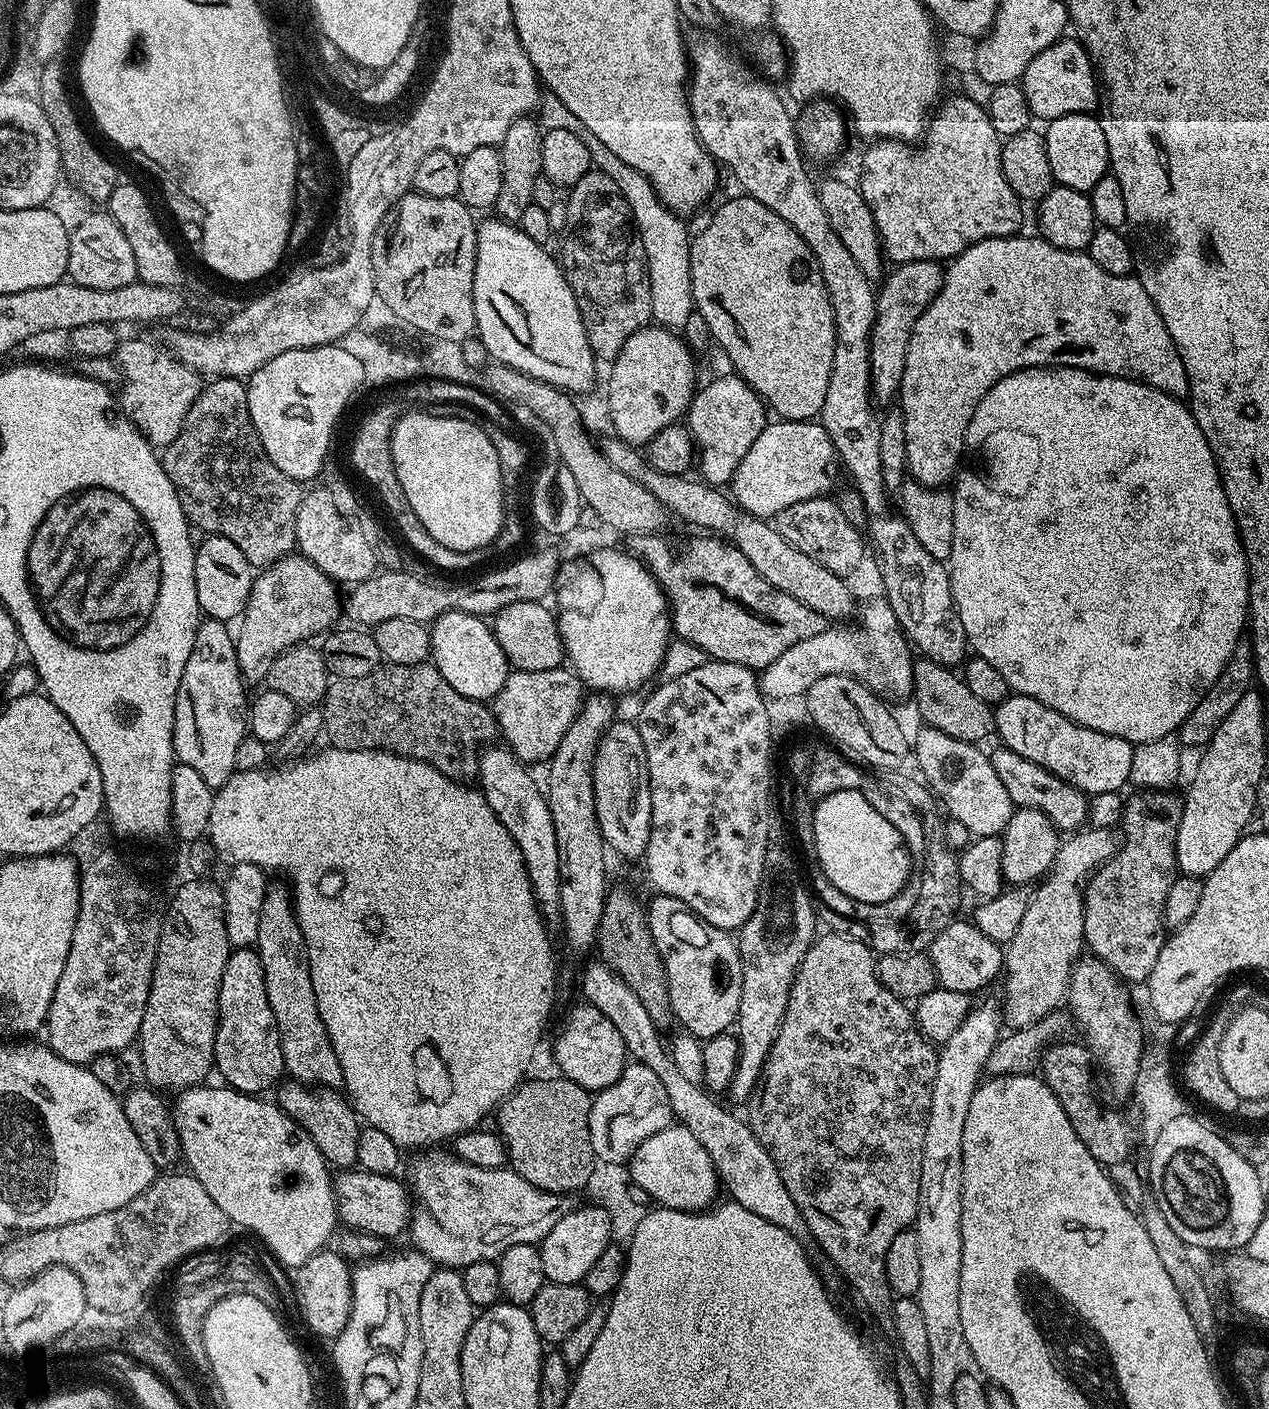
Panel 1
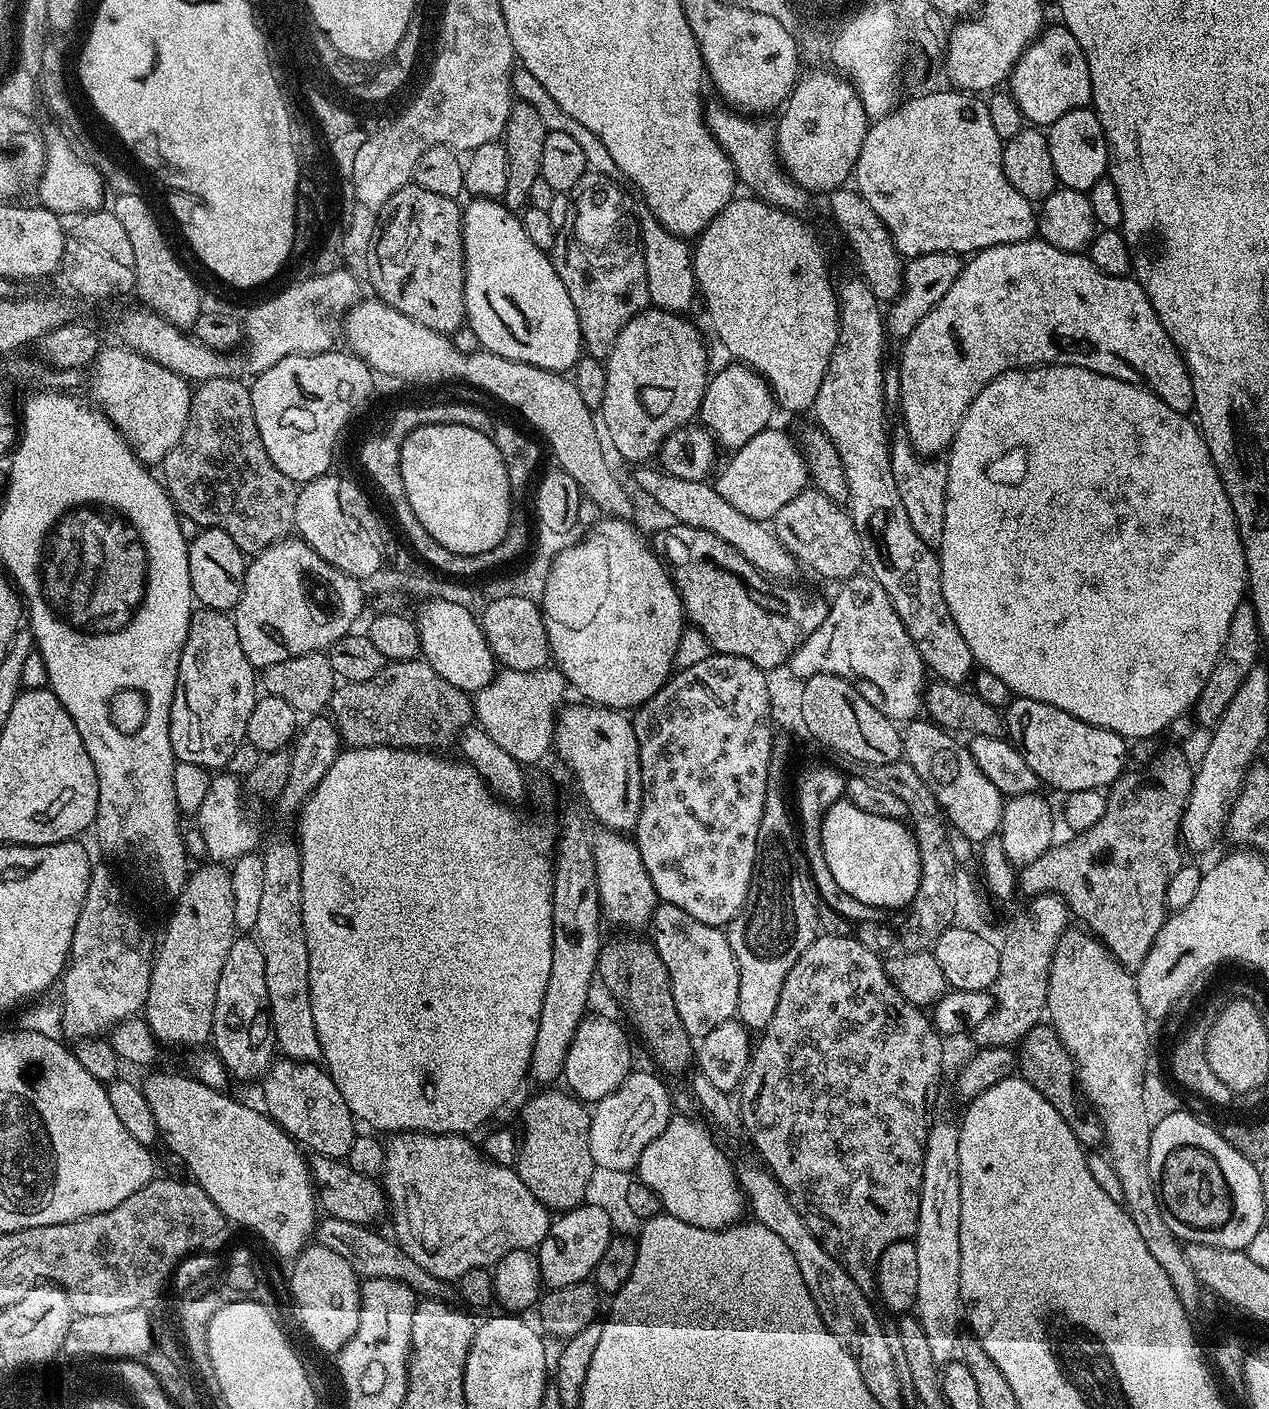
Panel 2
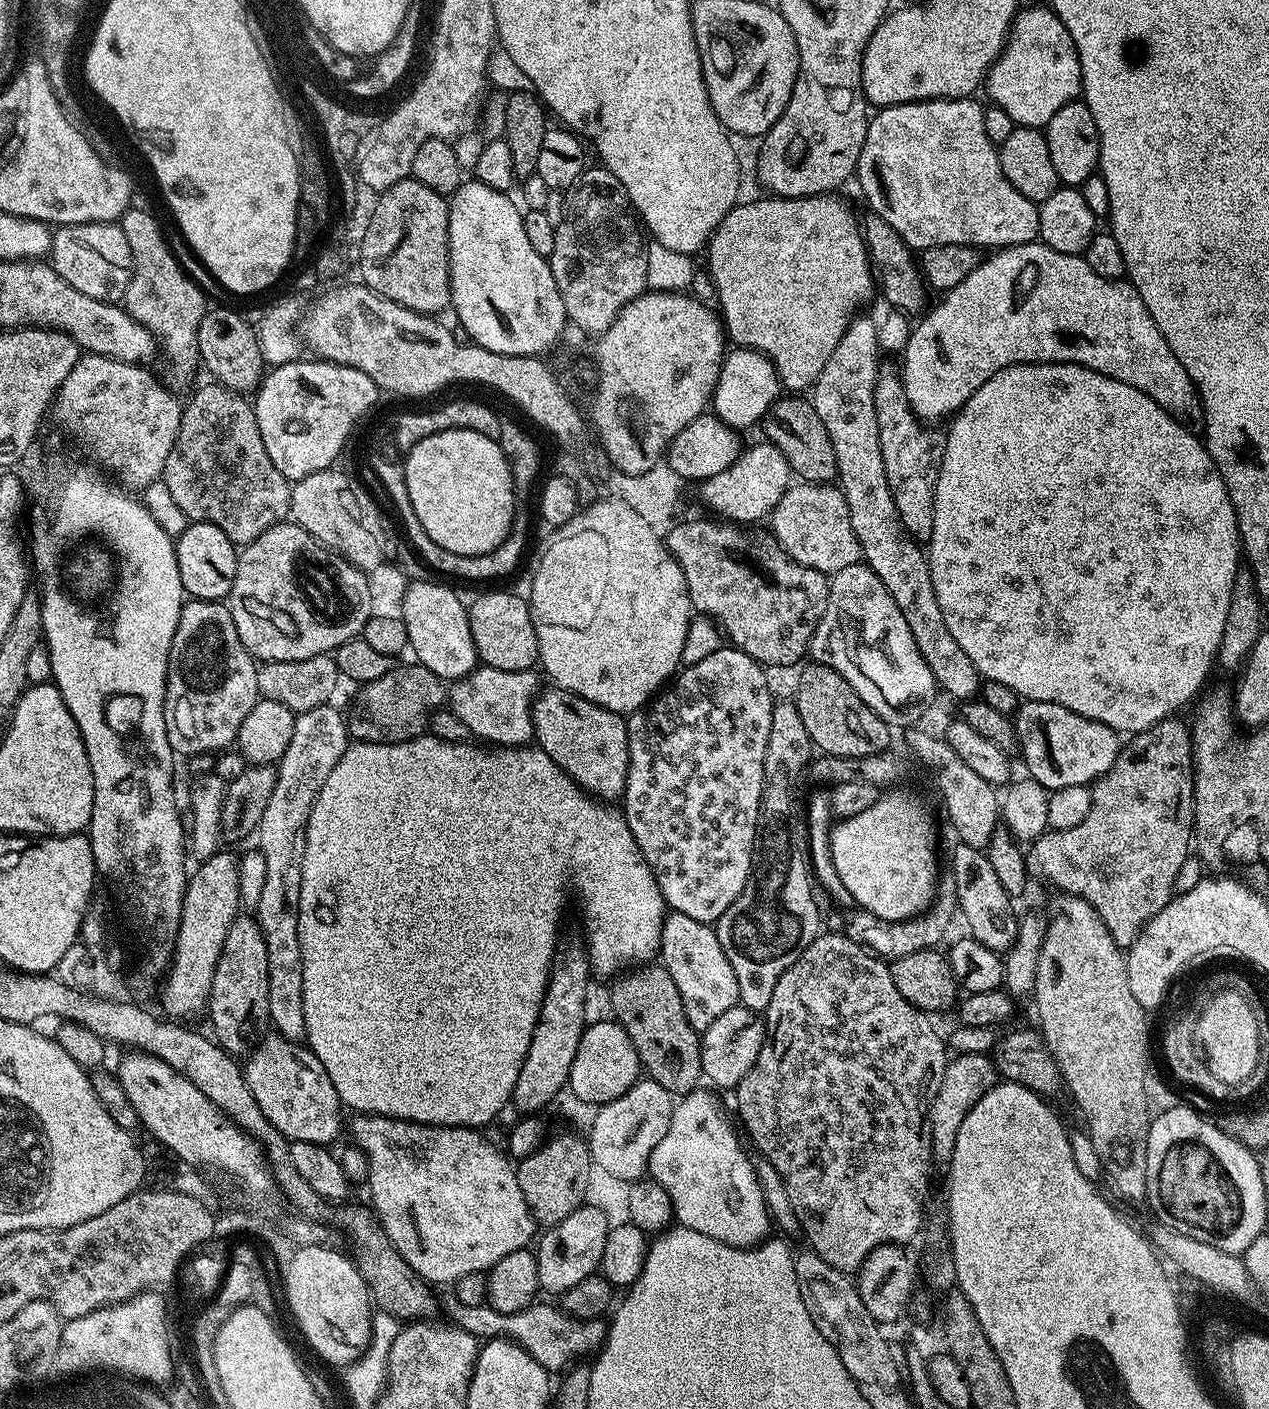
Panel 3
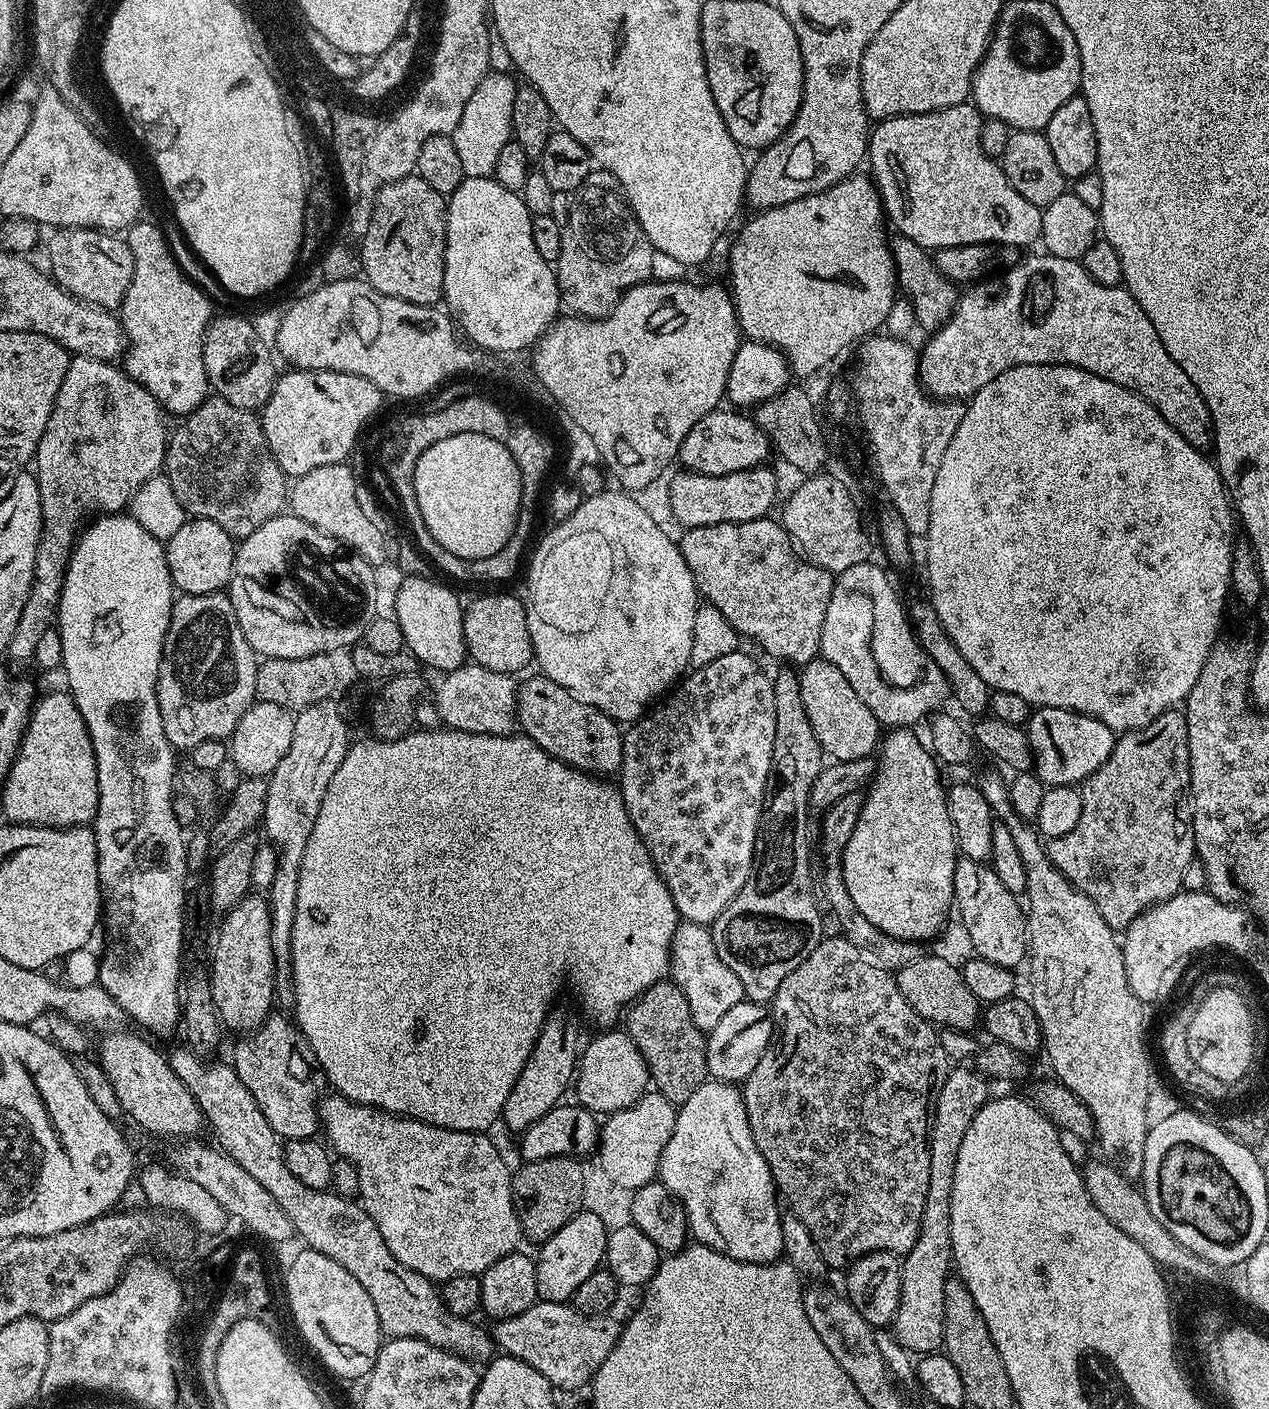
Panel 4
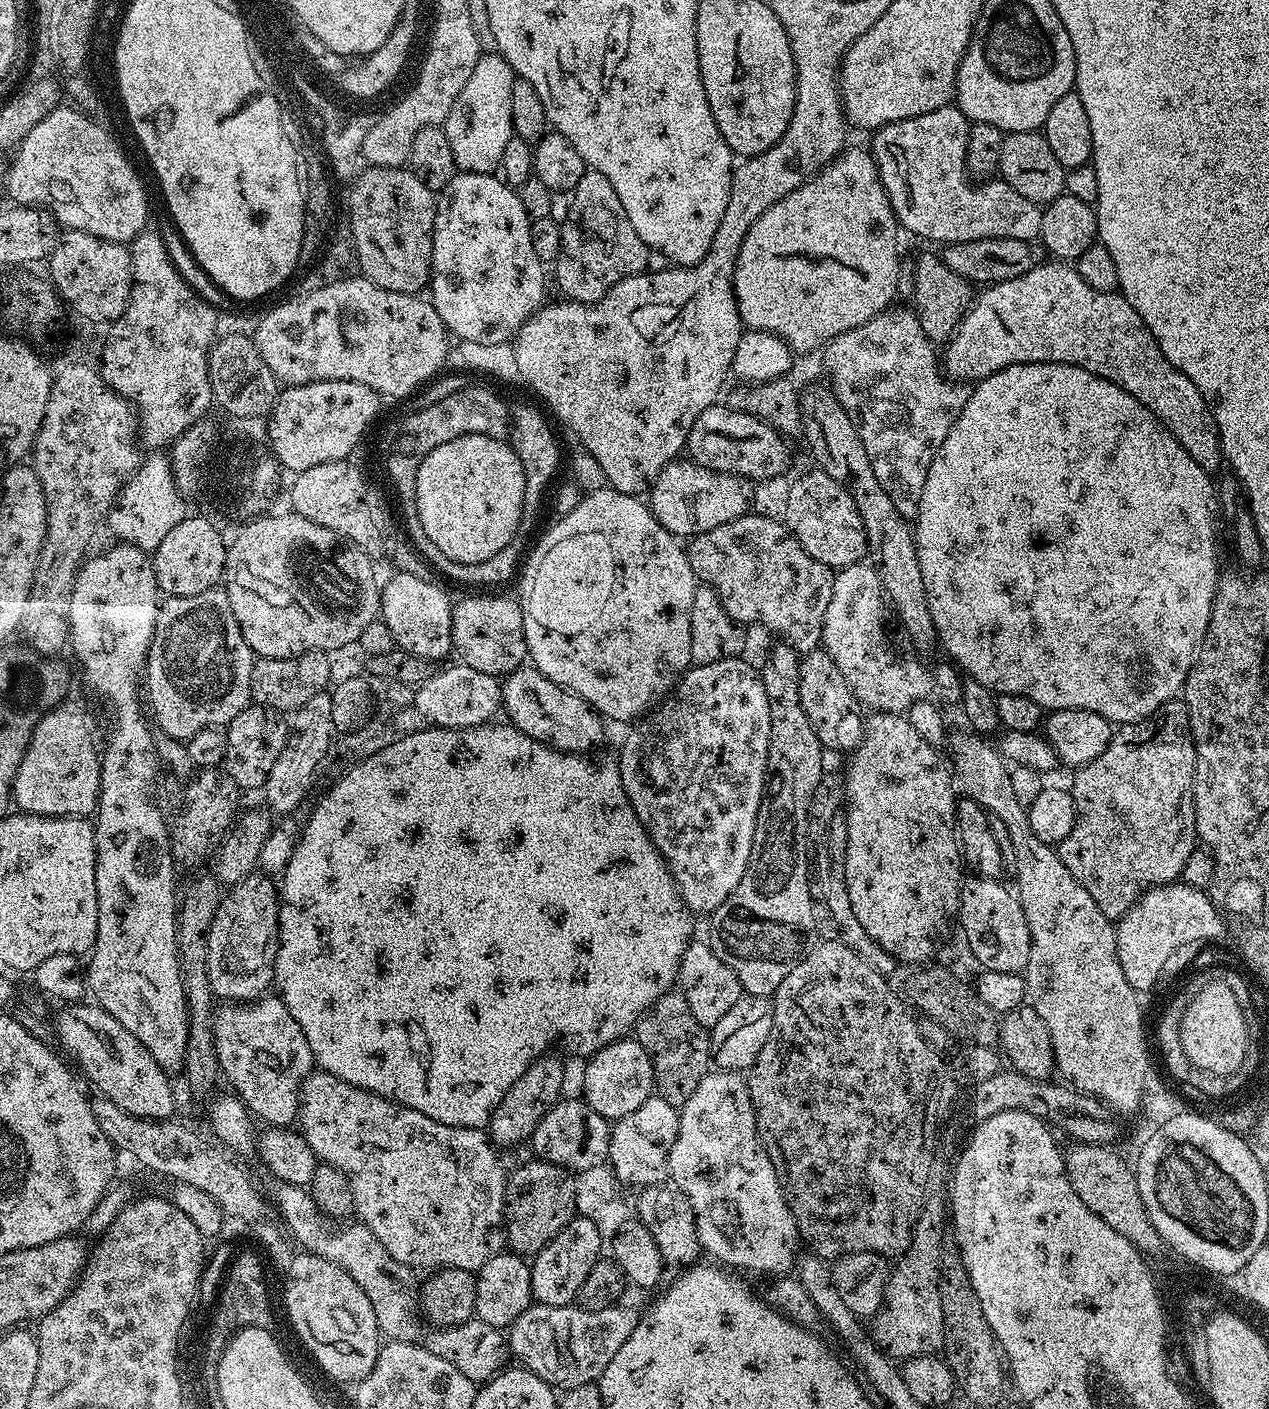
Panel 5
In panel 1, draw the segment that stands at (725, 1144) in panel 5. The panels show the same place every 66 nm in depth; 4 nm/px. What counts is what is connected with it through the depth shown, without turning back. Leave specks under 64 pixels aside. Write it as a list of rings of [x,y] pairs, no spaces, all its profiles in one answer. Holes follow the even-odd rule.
[[[679,1124],[671,1125],[642,1142],[627,1163],[631,1183],[640,1186],[661,1207],[683,1212],[705,1211],[720,1192],[716,1168],[704,1146]]]

